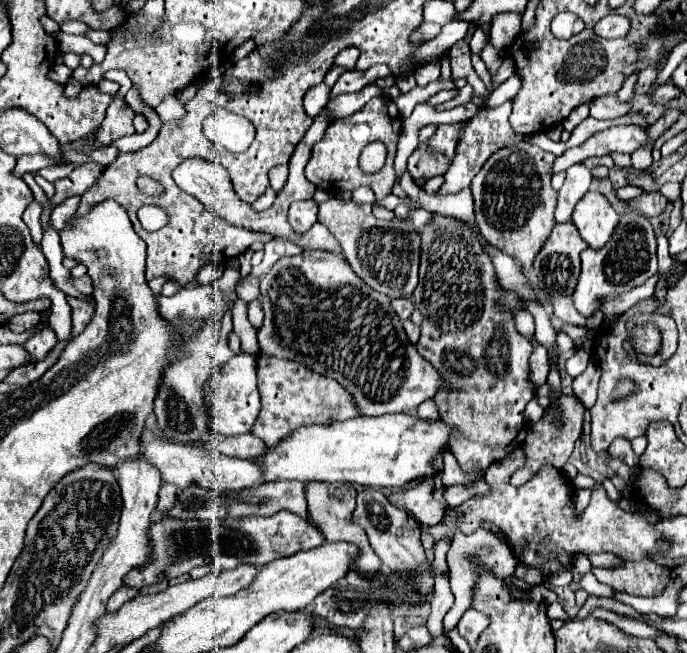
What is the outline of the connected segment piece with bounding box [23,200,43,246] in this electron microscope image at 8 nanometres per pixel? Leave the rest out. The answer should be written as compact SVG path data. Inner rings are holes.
M33 200L27 210L23 212L23 222L27 224L27 228L31 230L31 236L33 236L33 242L39 246L41 244L41 238L43 238L43 232L41 232L41 224L39 224L39 214L41 214L41 206Z

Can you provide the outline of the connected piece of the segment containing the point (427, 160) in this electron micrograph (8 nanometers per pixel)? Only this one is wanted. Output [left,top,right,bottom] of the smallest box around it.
[407,144,449,180]

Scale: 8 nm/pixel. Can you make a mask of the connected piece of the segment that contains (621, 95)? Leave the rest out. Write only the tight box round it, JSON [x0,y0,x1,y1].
[617,71,639,102]

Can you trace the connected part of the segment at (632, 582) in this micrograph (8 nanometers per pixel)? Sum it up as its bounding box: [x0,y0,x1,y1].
[593,562,671,596]

